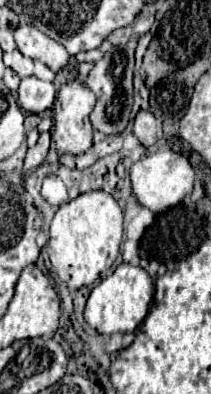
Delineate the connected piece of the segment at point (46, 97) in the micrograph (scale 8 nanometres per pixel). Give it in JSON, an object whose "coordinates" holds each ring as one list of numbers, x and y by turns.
{"coordinates":[[25,77,19,85,19,107,27,113,41,113,53,107,57,87,51,81,41,81,37,77]]}

